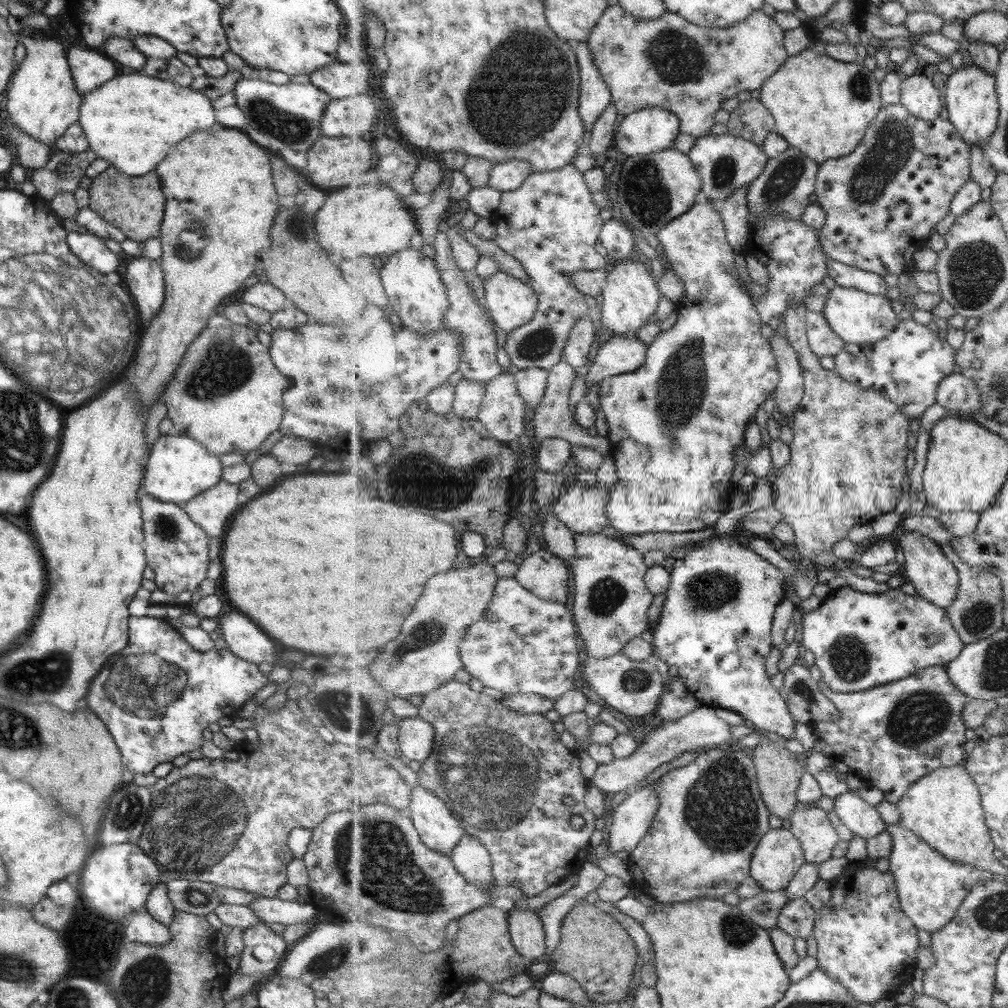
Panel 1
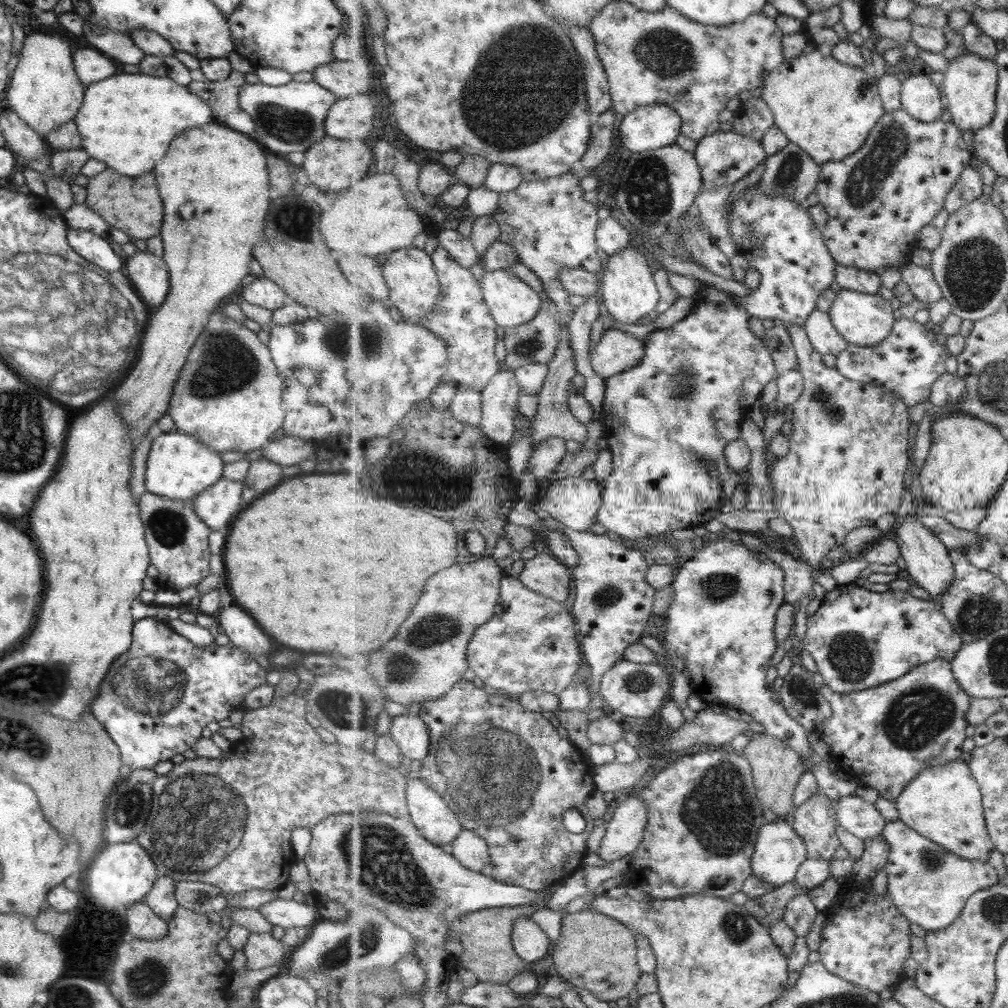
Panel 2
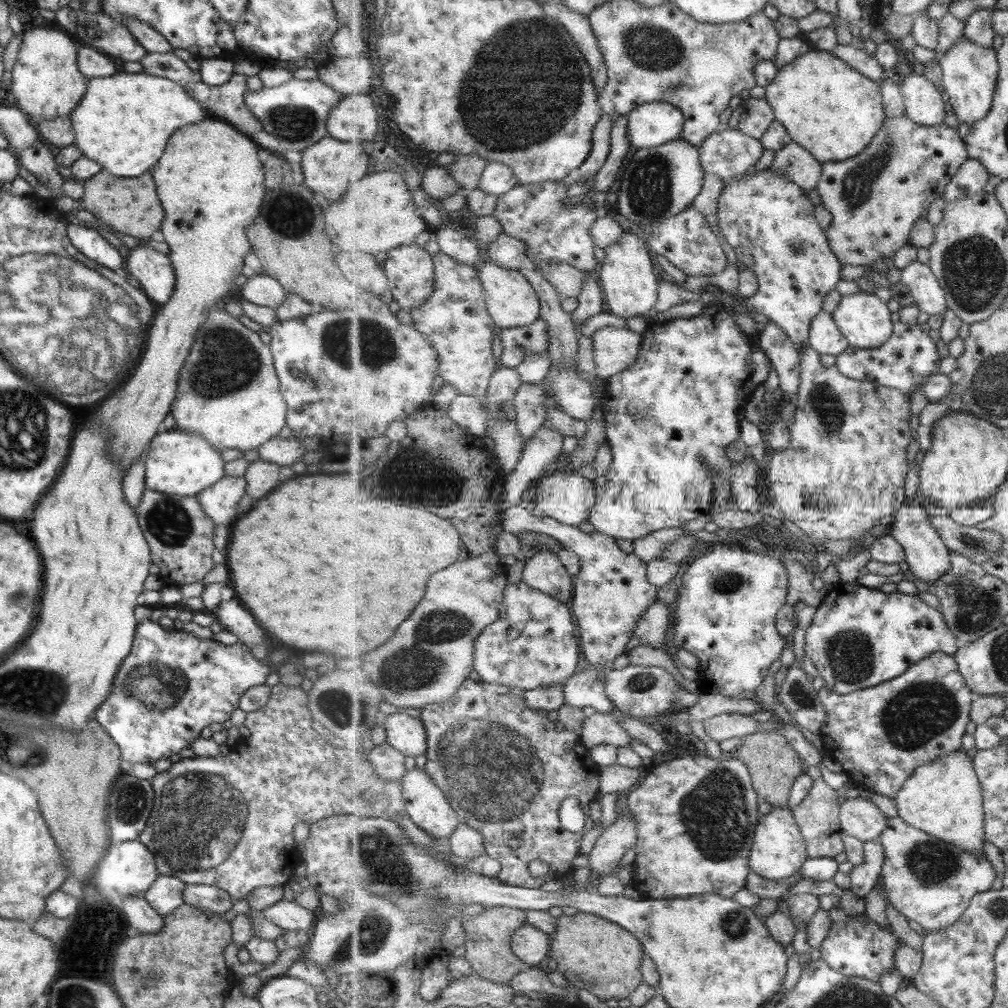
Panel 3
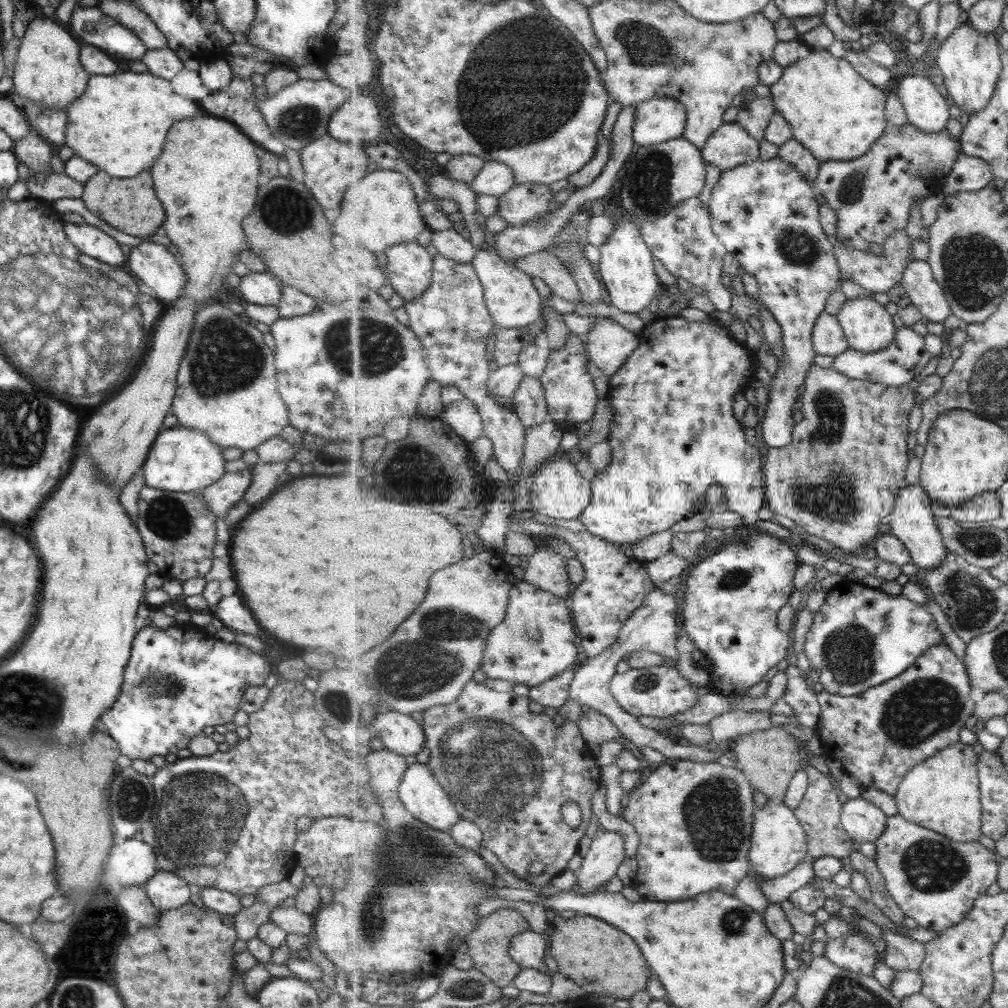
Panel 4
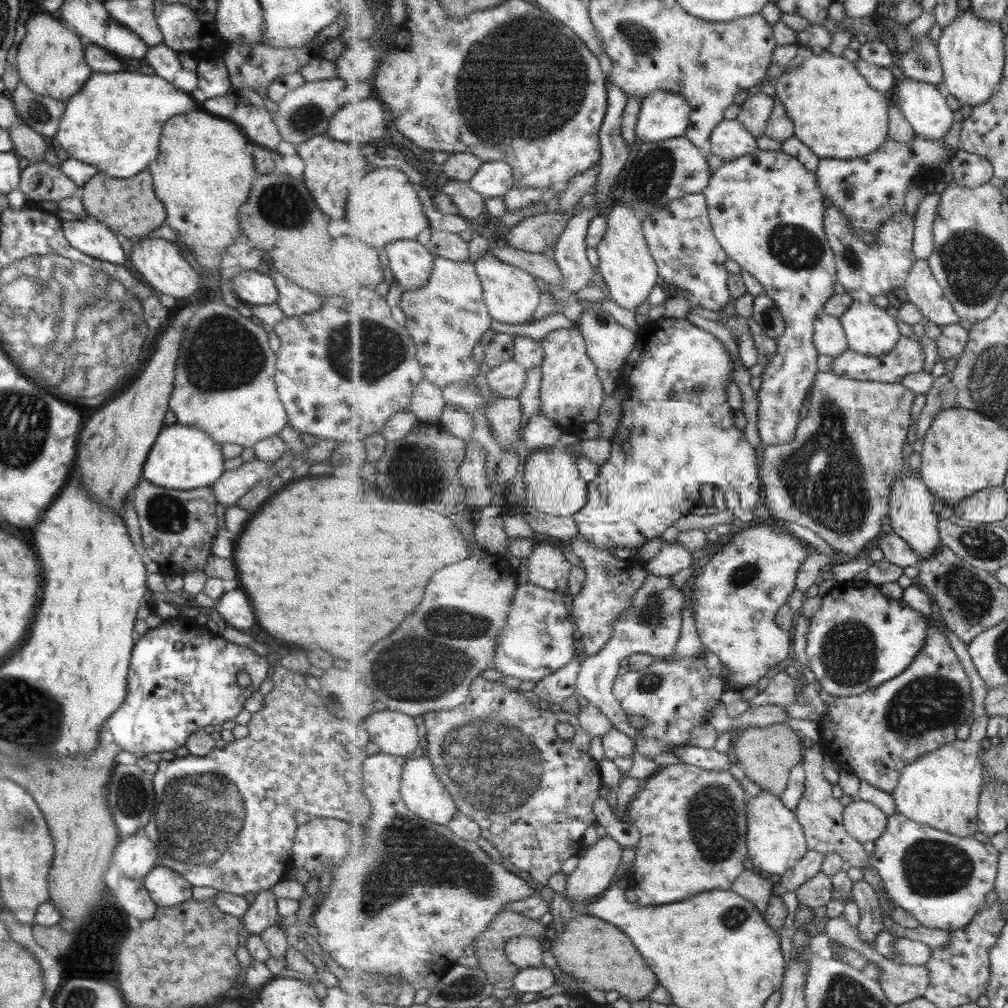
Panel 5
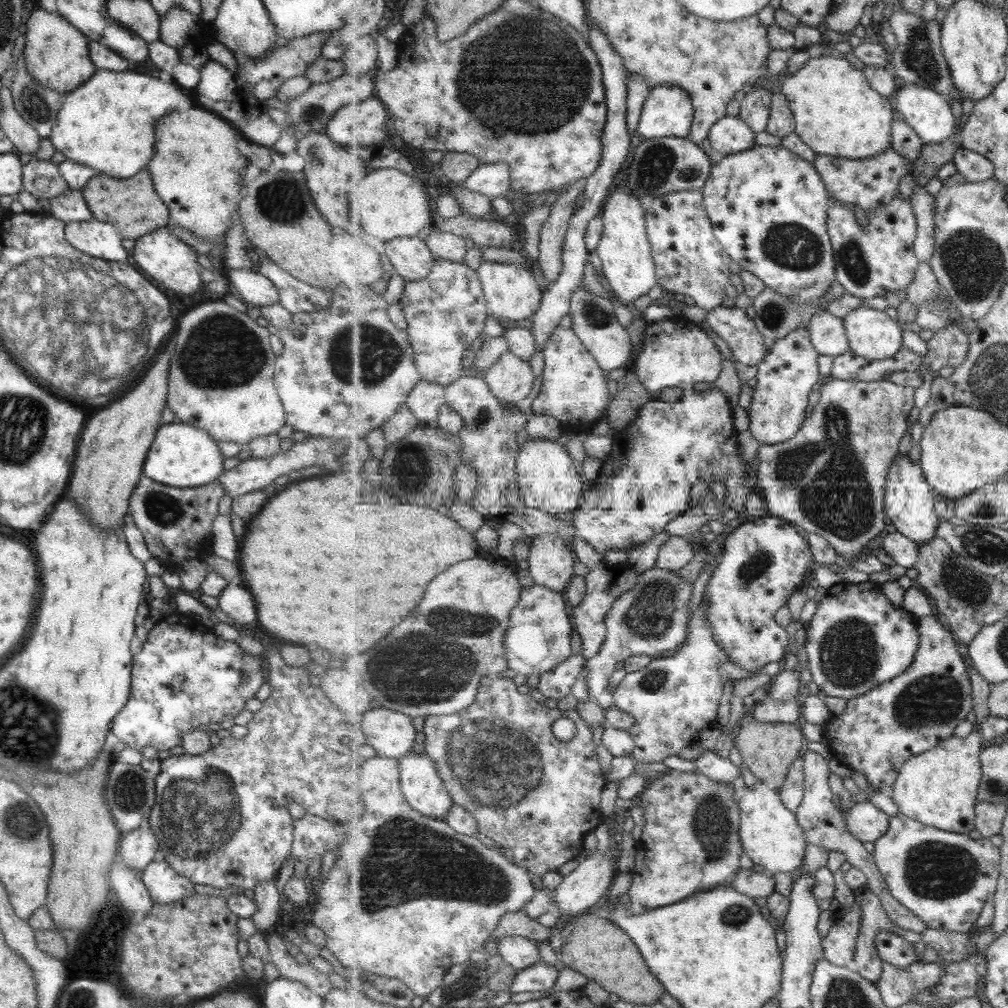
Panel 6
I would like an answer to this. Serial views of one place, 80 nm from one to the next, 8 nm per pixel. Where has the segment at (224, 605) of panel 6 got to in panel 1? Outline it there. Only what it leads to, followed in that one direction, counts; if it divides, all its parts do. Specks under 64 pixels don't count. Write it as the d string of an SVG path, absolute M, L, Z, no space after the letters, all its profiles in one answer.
M229 612L221 618L219 636L230 652L247 663L255 666L262 662L274 665L277 660L275 644L255 624L251 624L249 618L237 612Z

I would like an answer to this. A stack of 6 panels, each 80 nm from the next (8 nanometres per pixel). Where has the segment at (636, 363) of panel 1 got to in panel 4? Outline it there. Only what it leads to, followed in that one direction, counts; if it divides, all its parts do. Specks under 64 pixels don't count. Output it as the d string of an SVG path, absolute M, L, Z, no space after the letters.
M597 317L597 323L584 336L587 351L593 364L613 377L637 350L640 337L611 318Z

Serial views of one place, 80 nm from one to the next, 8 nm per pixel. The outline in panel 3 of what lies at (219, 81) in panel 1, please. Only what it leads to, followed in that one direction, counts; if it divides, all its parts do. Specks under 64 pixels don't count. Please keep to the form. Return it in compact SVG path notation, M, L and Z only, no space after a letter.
M234 71L229 80L219 86L207 86L199 80L193 84L191 96L202 106L208 118L224 121L250 136L260 131L261 125L244 103L246 77Z

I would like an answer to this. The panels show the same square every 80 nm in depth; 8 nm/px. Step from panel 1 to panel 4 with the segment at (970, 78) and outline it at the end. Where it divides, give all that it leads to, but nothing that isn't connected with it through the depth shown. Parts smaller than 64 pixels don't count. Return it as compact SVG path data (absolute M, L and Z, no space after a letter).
M971 22L962 24L940 46L936 62L944 77L944 86L948 96L962 112L973 115L987 108L1004 69L1003 54L1000 38L997 39L992 32L979 32Z

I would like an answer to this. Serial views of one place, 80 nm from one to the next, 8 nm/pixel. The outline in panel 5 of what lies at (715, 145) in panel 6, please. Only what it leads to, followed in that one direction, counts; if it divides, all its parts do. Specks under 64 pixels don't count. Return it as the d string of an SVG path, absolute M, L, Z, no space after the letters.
M725 119L716 126L711 137L712 152L724 162L731 162L758 151L758 138L738 119Z

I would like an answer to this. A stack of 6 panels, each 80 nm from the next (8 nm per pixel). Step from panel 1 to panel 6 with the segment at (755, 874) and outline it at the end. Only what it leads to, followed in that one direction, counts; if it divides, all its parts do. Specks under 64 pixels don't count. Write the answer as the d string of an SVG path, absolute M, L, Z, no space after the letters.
M758 780L753 787L747 787L747 791L740 798L741 828L740 835L744 846L744 853L750 858L754 866L770 875L775 873L790 874L803 865L806 857L808 841L804 827L800 825L796 813L789 810L780 797L780 791L771 787L767 782Z

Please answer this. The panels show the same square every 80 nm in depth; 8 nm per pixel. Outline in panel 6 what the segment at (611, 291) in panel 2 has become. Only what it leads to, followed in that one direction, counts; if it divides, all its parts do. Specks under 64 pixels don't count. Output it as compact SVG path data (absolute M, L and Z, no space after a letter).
M625 186L617 188L617 192L608 197L603 212L605 234L595 251L602 262L605 284L613 289L624 304L633 305L637 298L649 294L649 290L659 281L652 243L648 239L647 212L641 206L641 199L633 196Z

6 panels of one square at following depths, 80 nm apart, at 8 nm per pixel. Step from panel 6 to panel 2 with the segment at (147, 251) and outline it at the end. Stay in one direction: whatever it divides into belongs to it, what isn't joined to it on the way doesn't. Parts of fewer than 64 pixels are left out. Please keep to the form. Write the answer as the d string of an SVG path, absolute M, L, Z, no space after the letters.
M143 249L124 256L126 277L137 291L146 311L151 313L164 301L169 288L165 263L155 254L149 254Z

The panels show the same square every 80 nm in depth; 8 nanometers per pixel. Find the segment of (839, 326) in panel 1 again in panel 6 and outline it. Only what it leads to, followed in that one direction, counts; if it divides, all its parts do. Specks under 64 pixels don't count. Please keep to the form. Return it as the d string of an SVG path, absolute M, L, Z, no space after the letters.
M865 304L844 318L851 350L862 357L883 360L895 357L903 348L903 329L885 311Z

